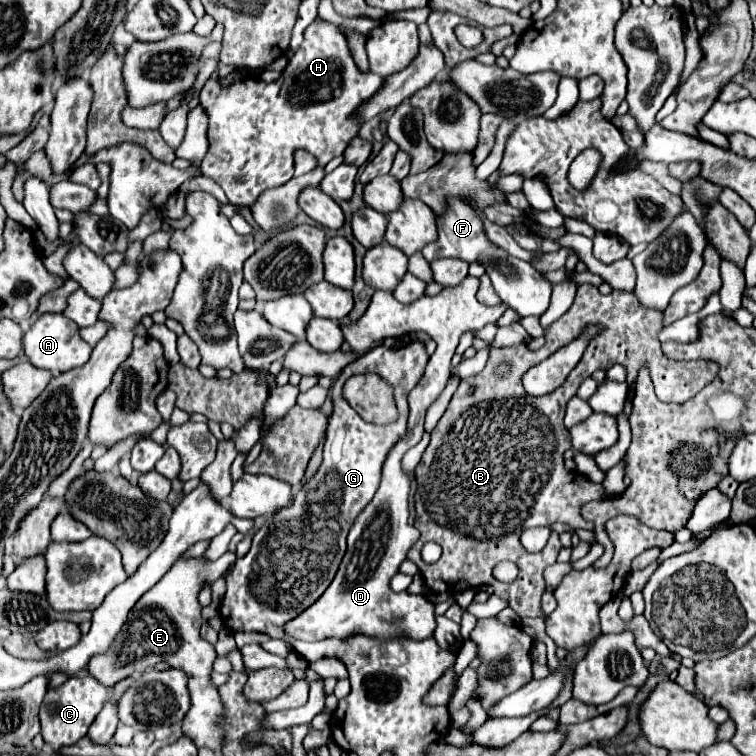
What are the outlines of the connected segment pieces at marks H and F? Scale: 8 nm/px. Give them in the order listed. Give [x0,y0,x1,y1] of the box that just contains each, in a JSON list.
[[201,18,385,206],[423,196,551,318]]

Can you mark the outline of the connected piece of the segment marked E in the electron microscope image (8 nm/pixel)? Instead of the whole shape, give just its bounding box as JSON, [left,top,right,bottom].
[87,552,235,752]

